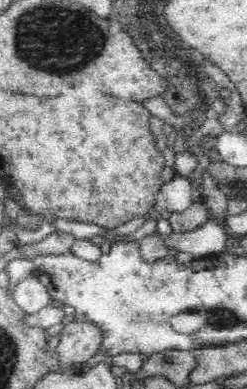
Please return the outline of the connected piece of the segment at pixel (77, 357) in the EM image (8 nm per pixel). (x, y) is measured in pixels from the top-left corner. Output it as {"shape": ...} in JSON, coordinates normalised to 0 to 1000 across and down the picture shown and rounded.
{"shape":[[[372,830],[271,833],[251,846],[227,889],[231,913],[255,951],[287,946],[300,959],[324,941],[364,928],[401,902],[413,851]]]}

